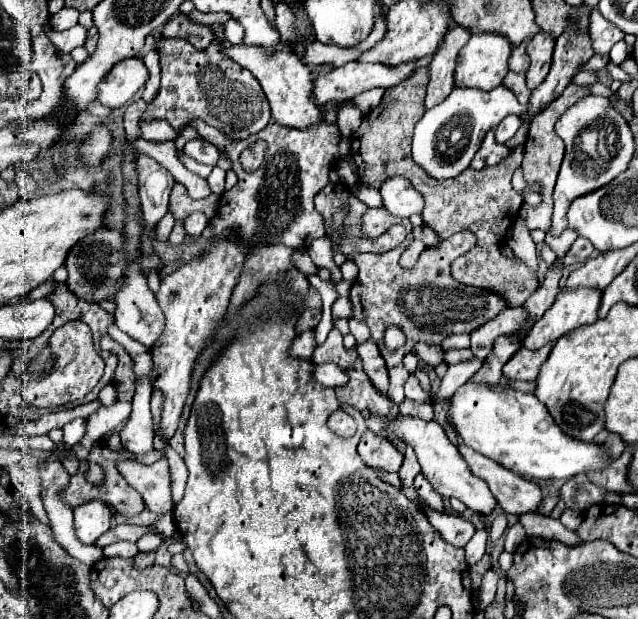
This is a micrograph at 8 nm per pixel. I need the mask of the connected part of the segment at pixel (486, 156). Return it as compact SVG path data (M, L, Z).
M490 129L484 137L484 143L482 147L478 149L478 153L474 155L472 159L472 167L474 169L484 169L488 163L498 163L500 159L504 159L506 155L510 153L510 149L506 145L500 145L496 143L496 137L494 137L494 129Z

